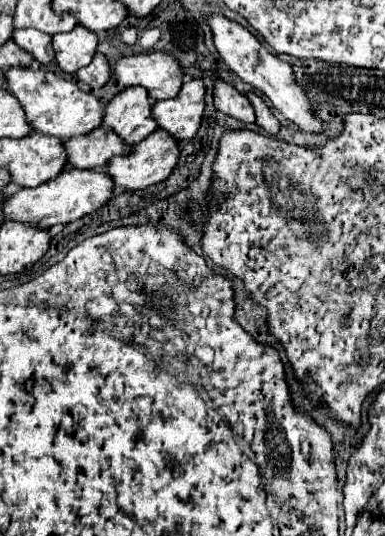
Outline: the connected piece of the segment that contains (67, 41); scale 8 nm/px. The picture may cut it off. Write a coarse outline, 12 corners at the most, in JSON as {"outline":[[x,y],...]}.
{"outline":[[76,25],[54,35],[60,69],[76,73],[96,55],[94,31]]}

